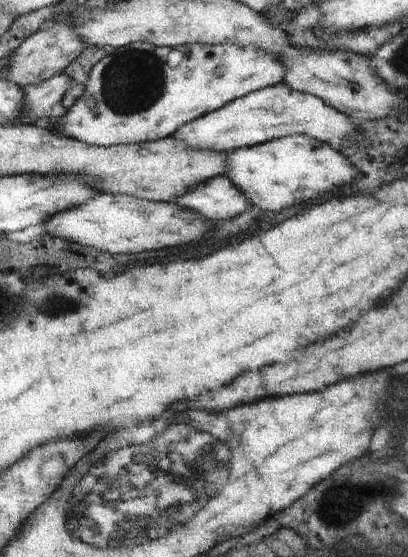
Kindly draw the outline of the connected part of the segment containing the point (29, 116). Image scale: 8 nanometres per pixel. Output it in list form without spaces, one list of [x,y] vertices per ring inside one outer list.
[[[60,73],[57,77],[52,77],[43,83],[23,88],[26,110],[20,123],[43,124],[47,122],[53,105],[59,103],[63,99],[65,91],[75,84],[77,82],[70,75]]]

